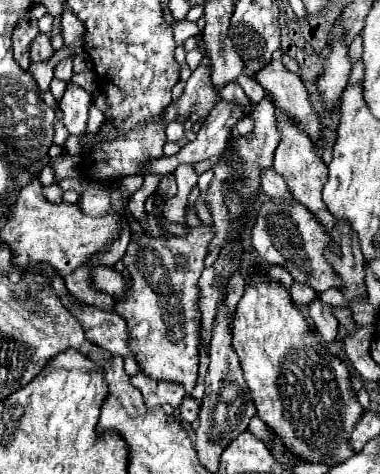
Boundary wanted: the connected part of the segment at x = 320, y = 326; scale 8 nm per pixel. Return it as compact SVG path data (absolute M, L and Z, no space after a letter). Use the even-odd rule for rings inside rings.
M314 298L312 304L308 304L308 314L316 324L316 330L322 334L324 340L330 340L338 332L338 320L332 312L332 306L322 304L320 298Z

